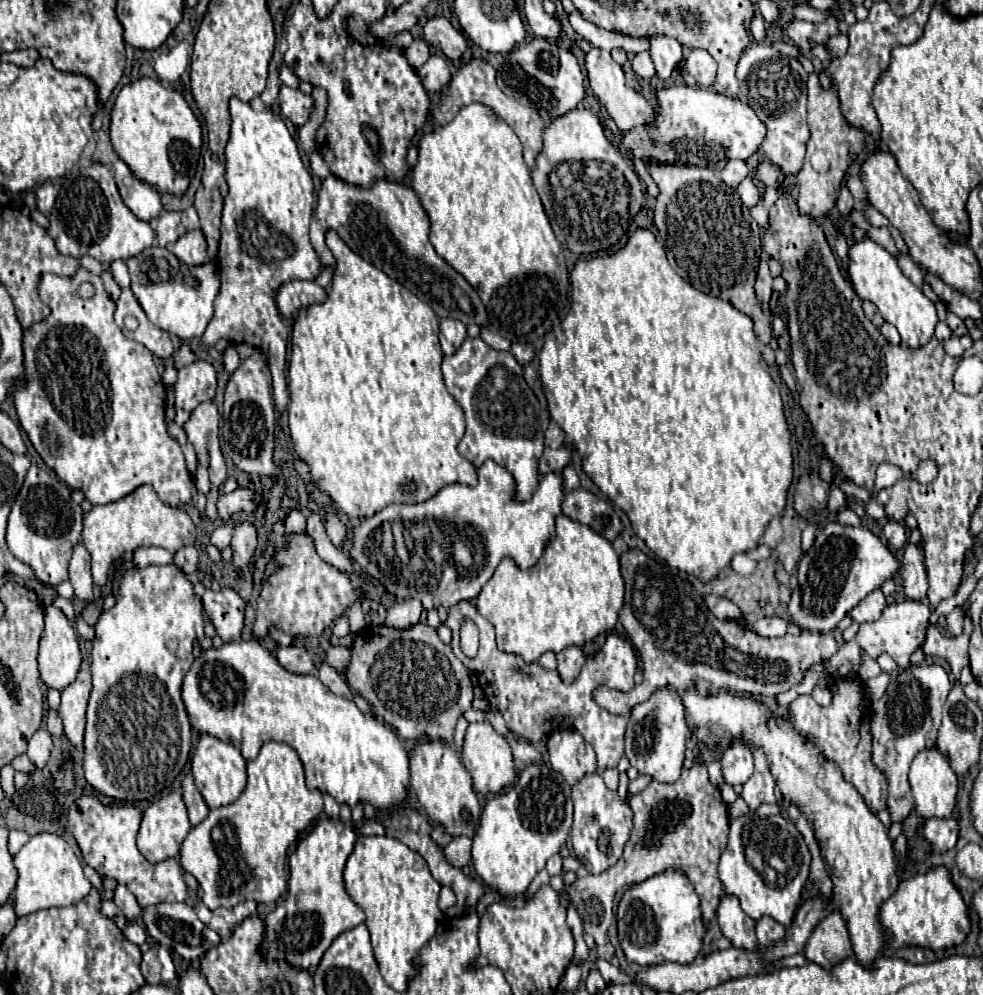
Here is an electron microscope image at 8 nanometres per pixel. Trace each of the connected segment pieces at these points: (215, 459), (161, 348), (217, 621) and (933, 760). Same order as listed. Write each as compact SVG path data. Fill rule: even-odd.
M204 401L200 403L192 413L190 421L184 425L184 431L190 439L190 443L196 449L198 461L206 465L212 481L210 493L206 493L206 517L208 521L216 523L218 521L218 511L216 511L216 499L220 495L222 483L228 479L226 473L226 461L220 449L220 439L218 439L218 425L220 425L220 413L214 401Z
M130 287L122 289L118 309L116 309L116 323L118 323L118 327L122 329L122 333L126 337L130 337L130 331L132 331L132 339L142 343L152 355L164 357L164 359L170 359L174 355L170 335L166 331L158 329L144 315L144 309L140 307L140 303L134 297Z
M228 587L220 591L206 589L200 597L208 619L214 623L216 633L224 643L240 639L244 627L244 601L240 595Z
M934 747L920 751L916 759L912 761L910 787L912 787L912 797L914 797L914 809L922 819L946 819L948 815L952 815L956 793L958 793L958 779L950 763Z

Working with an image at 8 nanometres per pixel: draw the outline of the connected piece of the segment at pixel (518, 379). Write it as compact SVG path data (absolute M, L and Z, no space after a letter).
M466 337L462 347L452 357L444 357L442 373L450 395L460 403L466 415L466 433L458 443L458 453L474 467L480 467L486 459L492 459L514 475L516 501L530 499L538 485L536 439L540 439L542 449L550 417L526 385L522 367L516 363L512 353L494 351L482 339Z

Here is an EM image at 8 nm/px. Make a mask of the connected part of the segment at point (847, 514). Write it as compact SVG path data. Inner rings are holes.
M844 507L844 509L838 511L836 521L838 521L840 525L860 525L860 517L858 517L852 509L848 509L848 507Z

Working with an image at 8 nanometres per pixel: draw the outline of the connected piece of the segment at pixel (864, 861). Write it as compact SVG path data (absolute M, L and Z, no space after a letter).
M688 687L684 691L682 703L692 737L696 737L706 749L714 749L718 743L718 749L726 751L726 747L736 739L750 747L756 743L756 747L764 749L764 755L768 755L768 769L772 771L778 791L786 801L796 805L812 825L822 861L834 883L834 907L846 921L858 961L870 965L884 945L884 933L876 919L878 907L900 883L886 827L870 811L856 787L844 779L838 763L824 759L814 739L800 735L800 731L792 727L792 719L770 713L766 703L748 695L732 695L728 691L702 695L696 687Z

